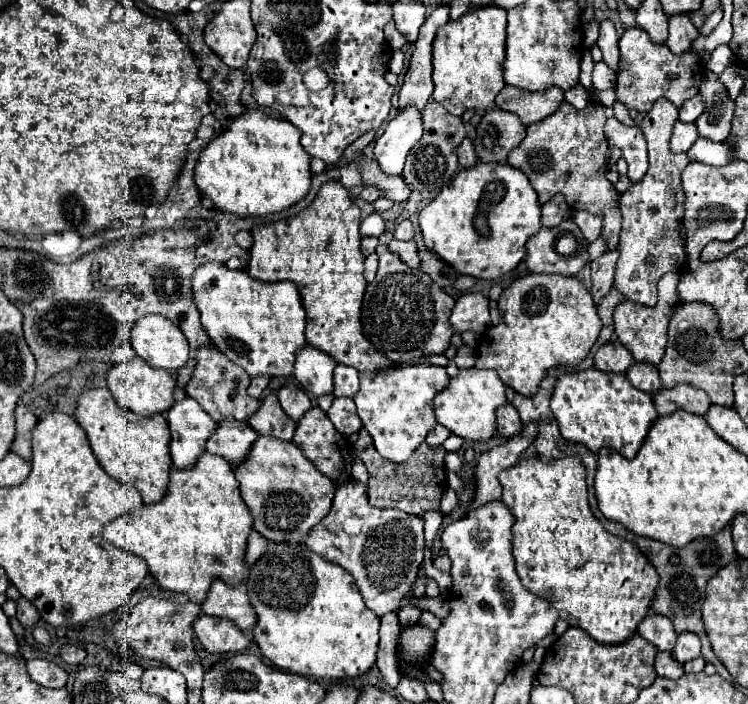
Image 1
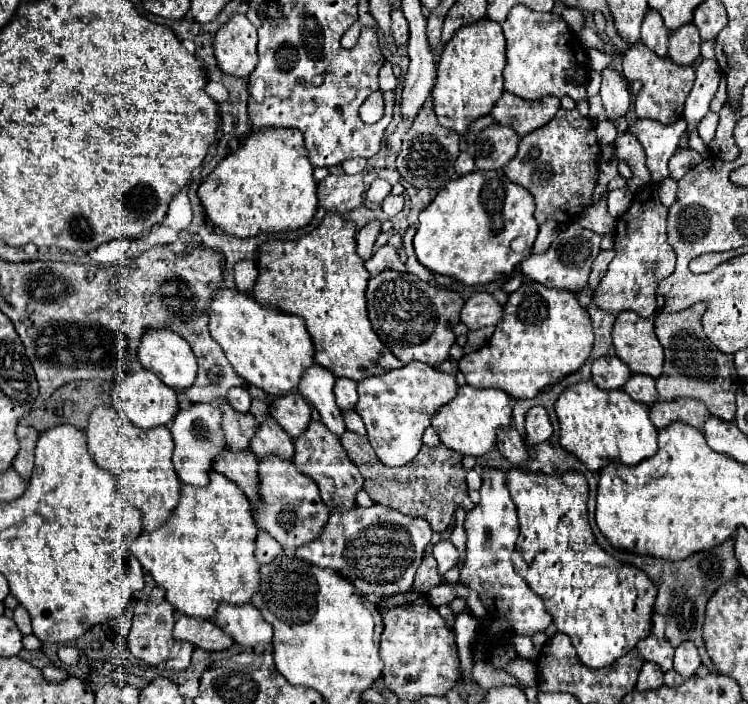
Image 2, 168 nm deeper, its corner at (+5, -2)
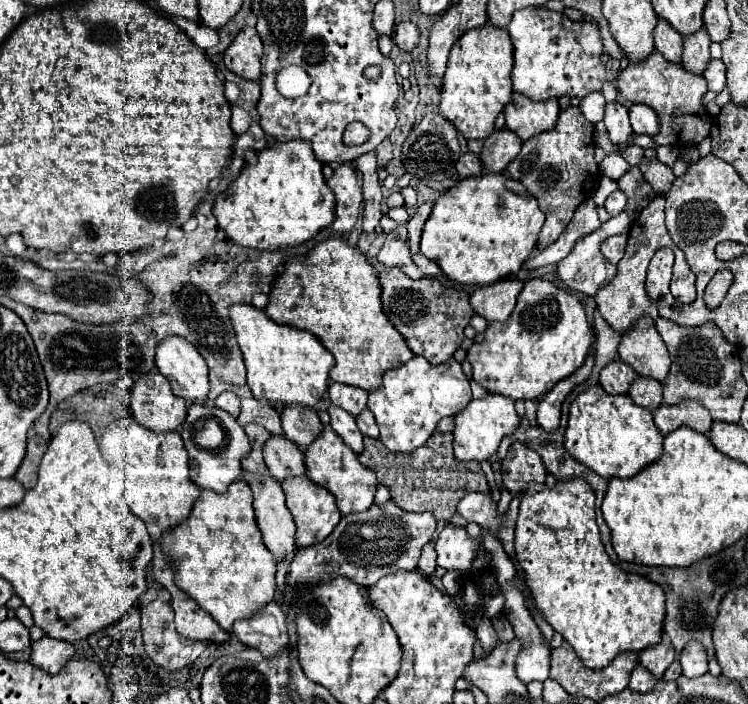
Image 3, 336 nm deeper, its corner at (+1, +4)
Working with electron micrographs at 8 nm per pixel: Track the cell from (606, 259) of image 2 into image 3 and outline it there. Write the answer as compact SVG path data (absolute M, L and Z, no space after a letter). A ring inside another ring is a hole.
M617 235L617 237L609 237L609 241L603 241L601 243L601 253L603 257L617 265L617 261L623 257L625 253L625 243L627 243L627 235Z

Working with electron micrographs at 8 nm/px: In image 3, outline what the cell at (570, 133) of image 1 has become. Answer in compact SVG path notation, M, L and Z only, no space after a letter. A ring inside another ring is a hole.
M569 105L559 113L557 125L547 133L539 133L537 137L527 139L521 153L507 167L509 175L519 179L529 189L529 193L537 197L539 207L545 213L545 223L539 235L541 249L545 249L563 233L563 229L573 219L575 209L593 193L593 187L599 179L599 165L593 157L593 133L595 127L583 117L581 109Z

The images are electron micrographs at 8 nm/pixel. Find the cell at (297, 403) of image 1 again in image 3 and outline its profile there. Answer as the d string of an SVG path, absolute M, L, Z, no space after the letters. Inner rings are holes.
M289 405L281 411L283 433L295 441L299 447L307 447L323 429L315 409L303 405Z

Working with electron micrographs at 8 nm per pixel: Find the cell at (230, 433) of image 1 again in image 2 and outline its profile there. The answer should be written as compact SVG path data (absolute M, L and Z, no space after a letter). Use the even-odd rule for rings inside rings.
M225 449L213 469L225 477L229 477L233 483L237 483L241 487L241 491L247 495L247 499L251 501L253 509L257 509L261 505L259 493L257 493L257 465L259 459L255 459L255 455L251 451L239 451L233 453L229 449Z

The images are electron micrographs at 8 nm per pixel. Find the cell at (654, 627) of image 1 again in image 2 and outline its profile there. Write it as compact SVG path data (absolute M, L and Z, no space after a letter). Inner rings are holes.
M649 635L637 643L637 651L645 661L657 663L661 671L673 669L673 647L669 645L667 639L659 641L653 635Z

